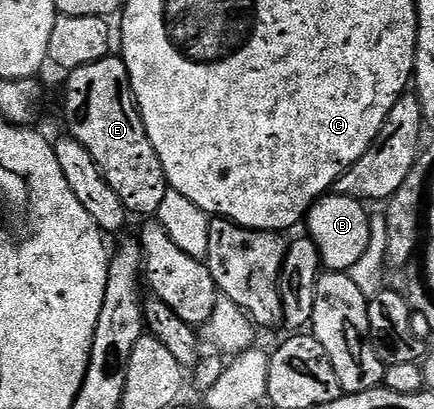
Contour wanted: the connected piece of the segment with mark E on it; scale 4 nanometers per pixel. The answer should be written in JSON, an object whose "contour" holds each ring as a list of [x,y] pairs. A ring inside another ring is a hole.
{"contour":[[[107,57],[92,65],[77,67],[65,78],[65,130],[88,149],[100,173],[104,173],[104,181],[116,189],[116,197],[120,197],[131,216],[157,216],[166,202],[166,174],[152,141],[148,141],[125,61],[120,57]]]}

